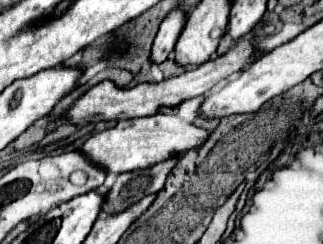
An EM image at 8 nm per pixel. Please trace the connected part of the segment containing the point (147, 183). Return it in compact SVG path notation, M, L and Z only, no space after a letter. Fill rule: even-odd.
M172 157L172 161L162 161L162 169L144 169L144 173L120 173L116 183L106 195L106 205L100 217L106 217L114 211L124 211L130 203L142 199L148 193L158 193L168 173L180 163L182 157Z

